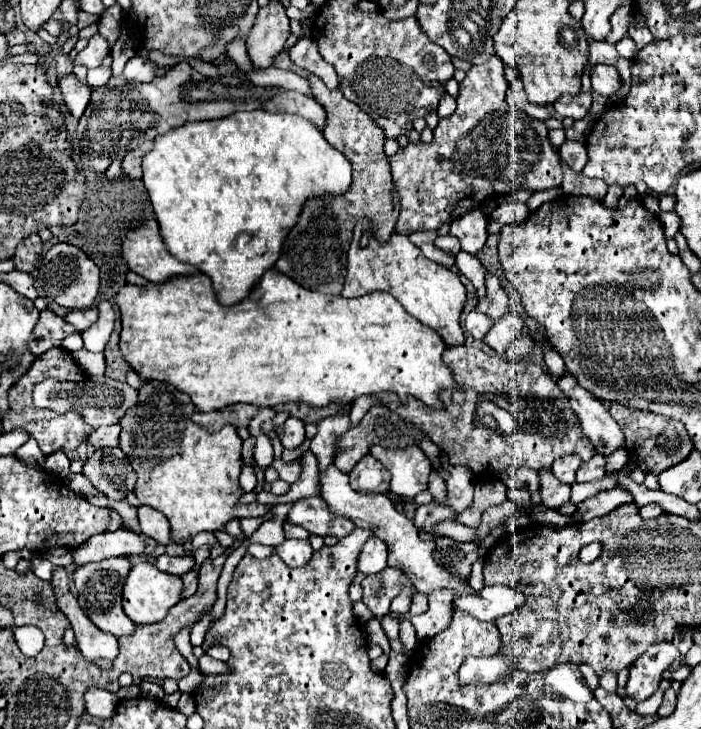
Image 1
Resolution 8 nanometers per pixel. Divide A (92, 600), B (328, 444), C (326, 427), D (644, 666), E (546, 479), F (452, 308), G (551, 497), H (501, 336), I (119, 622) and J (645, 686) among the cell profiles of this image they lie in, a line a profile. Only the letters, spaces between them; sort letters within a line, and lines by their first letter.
A I
B C
D J
E G
F
H

